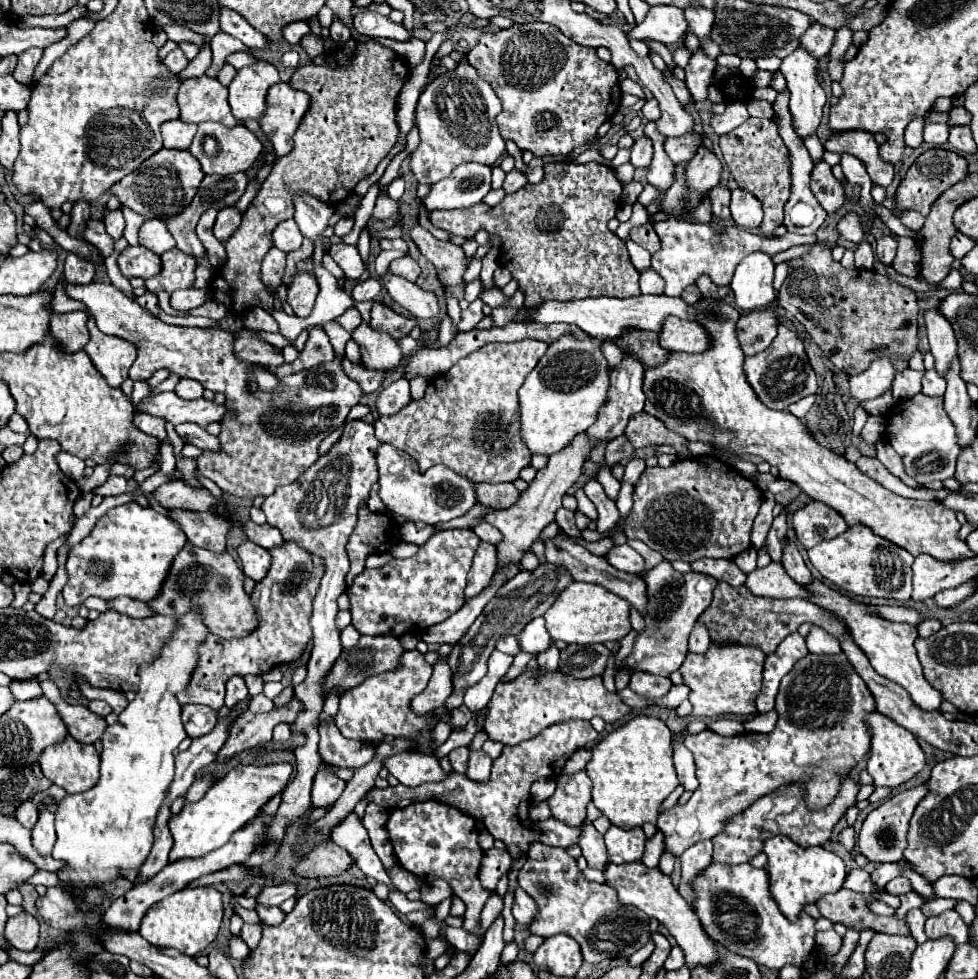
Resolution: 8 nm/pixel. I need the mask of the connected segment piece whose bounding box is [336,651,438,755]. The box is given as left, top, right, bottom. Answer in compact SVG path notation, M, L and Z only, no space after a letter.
M404 651L400 655L400 665L394 671L384 671L378 675L370 675L362 681L362 685L348 689L340 697L340 711L336 715L336 725L346 739L356 739L364 743L382 743L386 735L406 737L410 739L412 749L420 749L422 745L436 755L438 747L432 741L432 729L436 715L430 711L426 715L416 715L410 707L410 701L424 691L428 679L432 675L432 665L426 663L420 651Z

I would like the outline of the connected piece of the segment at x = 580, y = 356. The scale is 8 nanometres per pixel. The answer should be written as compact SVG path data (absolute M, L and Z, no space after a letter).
M562 337L562 341L554 341L546 355L538 361L534 371L526 377L524 385L518 391L520 399L520 423L522 423L522 441L530 449L532 455L554 455L564 449L574 435L586 431L594 417L598 415L600 405L606 401L606 385L608 371L606 359L600 353L600 341L574 341L574 337Z

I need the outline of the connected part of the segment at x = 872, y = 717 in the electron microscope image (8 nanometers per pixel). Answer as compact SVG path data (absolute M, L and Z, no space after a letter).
M880 711L868 713L866 715L866 725L868 725L868 733L872 737L872 749L870 749L870 759L868 759L868 773L874 779L874 785L886 785L886 787L898 787L902 783L906 783L908 779L912 779L918 771L922 771L924 767L924 753L916 741L916 737L900 727L898 723L894 723L890 717L886 717Z

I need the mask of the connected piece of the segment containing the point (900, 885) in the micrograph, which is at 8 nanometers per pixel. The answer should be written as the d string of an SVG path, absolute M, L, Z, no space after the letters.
M896 877L894 881L890 881L890 883L886 885L886 891L888 891L888 893L894 893L894 895L902 895L902 893L912 891L912 883L910 883L906 877Z

